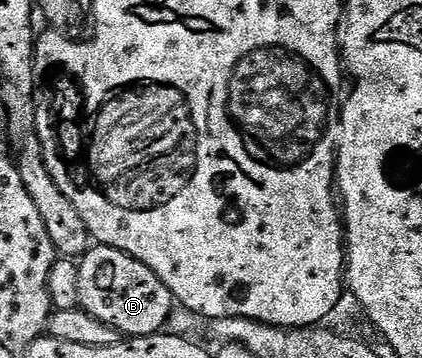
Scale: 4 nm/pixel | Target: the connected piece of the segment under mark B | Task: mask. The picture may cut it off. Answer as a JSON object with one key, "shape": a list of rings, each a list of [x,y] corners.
{"shape":[[[94,245],[79,262],[80,309],[111,324],[122,336],[142,338],[166,329],[175,309],[173,293],[138,258],[110,246]]]}

